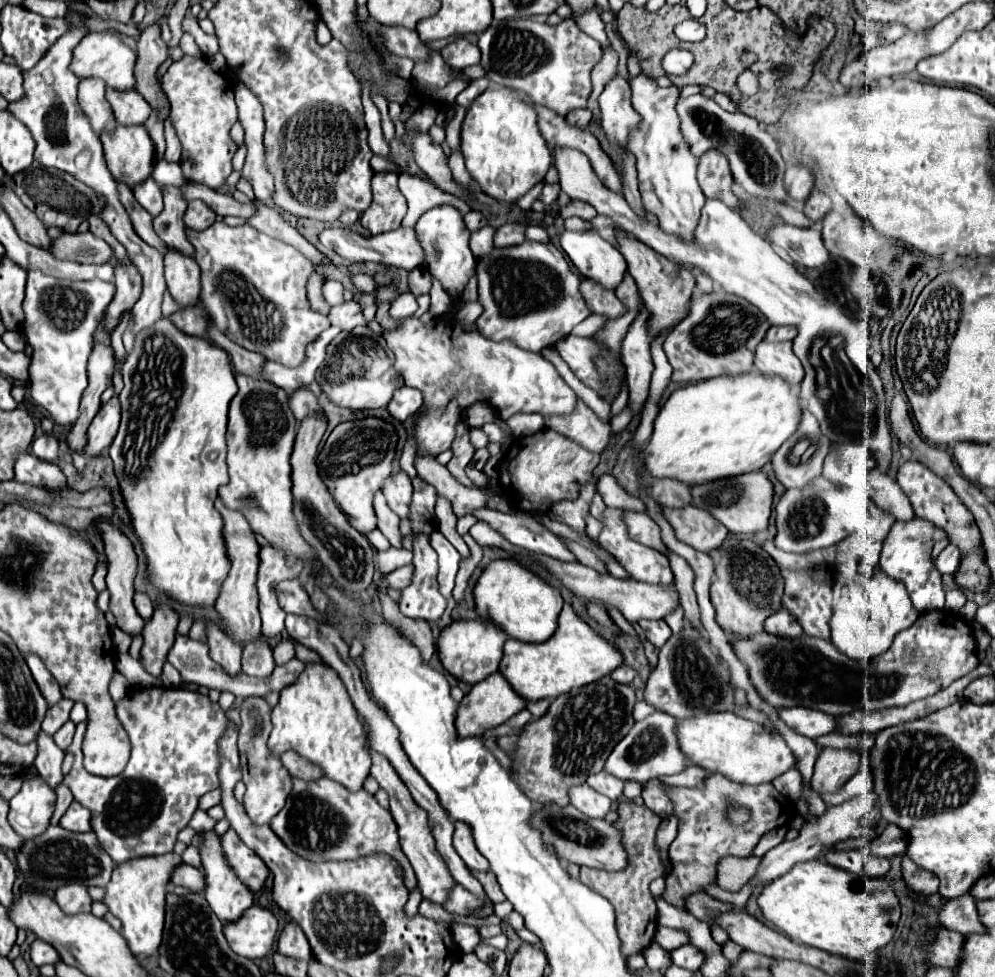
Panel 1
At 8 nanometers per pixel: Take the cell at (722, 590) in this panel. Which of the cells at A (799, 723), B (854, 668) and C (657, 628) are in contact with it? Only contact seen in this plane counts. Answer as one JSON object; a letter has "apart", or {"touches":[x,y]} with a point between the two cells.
{"A":"apart","B":{"touches":[746,637]},"C":"apart"}

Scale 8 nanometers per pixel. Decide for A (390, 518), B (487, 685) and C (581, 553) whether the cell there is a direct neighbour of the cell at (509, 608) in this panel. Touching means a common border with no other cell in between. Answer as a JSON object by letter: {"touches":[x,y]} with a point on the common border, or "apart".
{"A":"apart","B":"apart","C":"apart"}

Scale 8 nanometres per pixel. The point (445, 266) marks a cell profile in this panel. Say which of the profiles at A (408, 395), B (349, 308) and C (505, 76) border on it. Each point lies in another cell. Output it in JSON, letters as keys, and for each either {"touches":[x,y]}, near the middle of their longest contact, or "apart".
{"A":"apart","B":"apart","C":"apart"}

